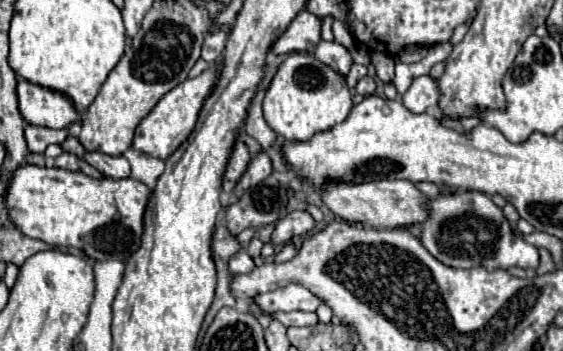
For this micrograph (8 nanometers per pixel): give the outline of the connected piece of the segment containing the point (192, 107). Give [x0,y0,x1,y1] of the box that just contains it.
[132,64,220,160]

